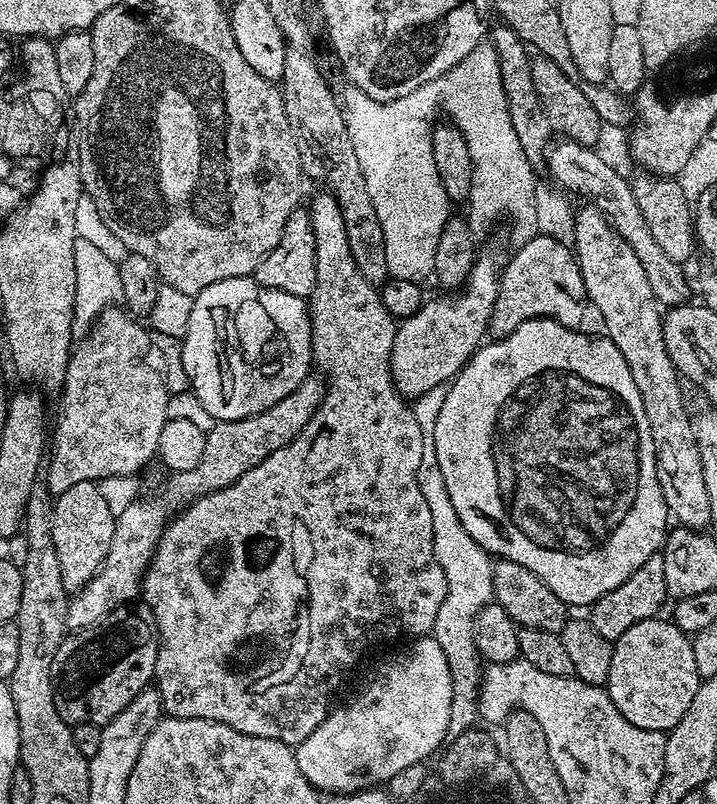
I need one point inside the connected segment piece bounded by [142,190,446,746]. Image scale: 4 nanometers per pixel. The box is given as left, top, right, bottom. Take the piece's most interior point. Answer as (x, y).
(264, 594)

